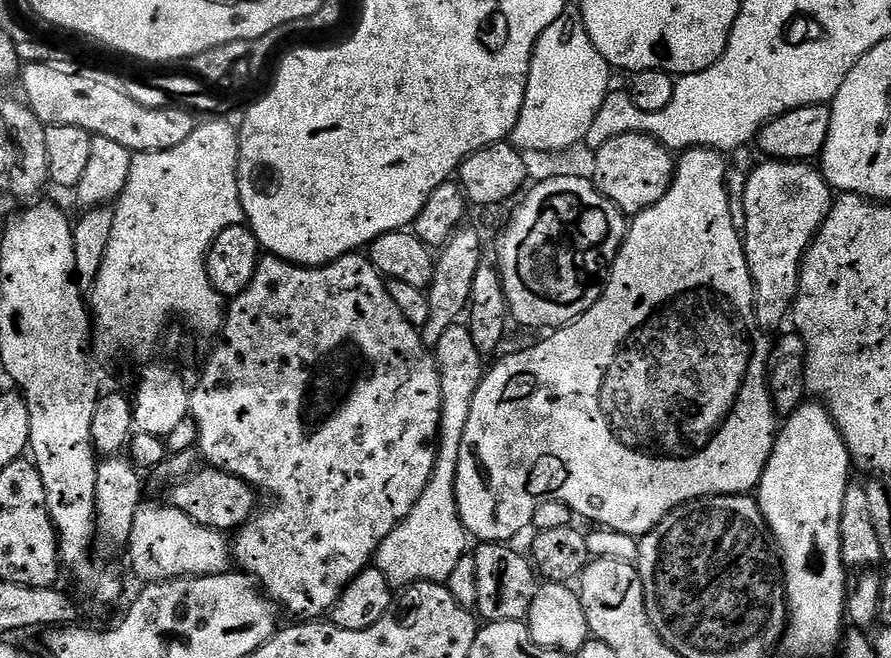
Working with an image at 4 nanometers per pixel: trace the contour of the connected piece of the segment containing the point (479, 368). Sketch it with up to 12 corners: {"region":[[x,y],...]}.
{"region":[[452,324],[436,461],[410,514],[376,550],[393,586],[444,584],[469,551],[458,450],[485,357]]}

